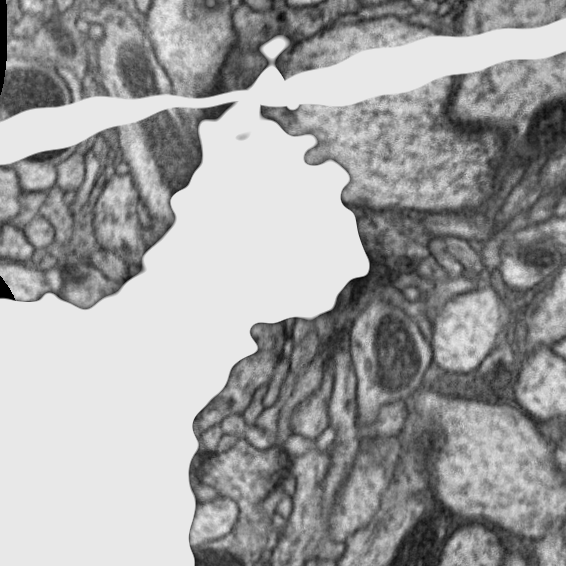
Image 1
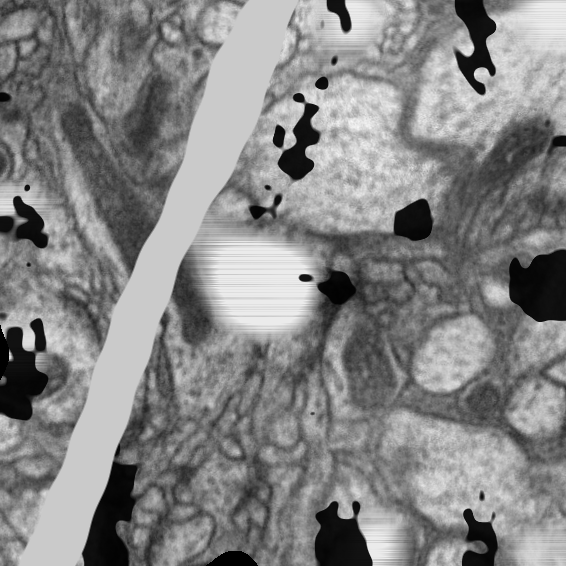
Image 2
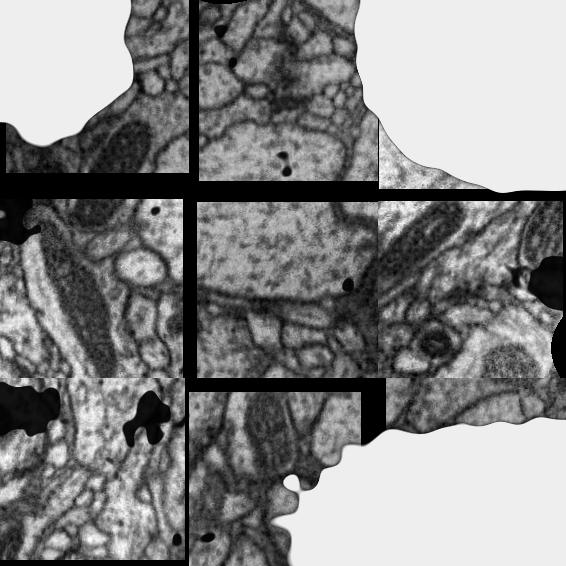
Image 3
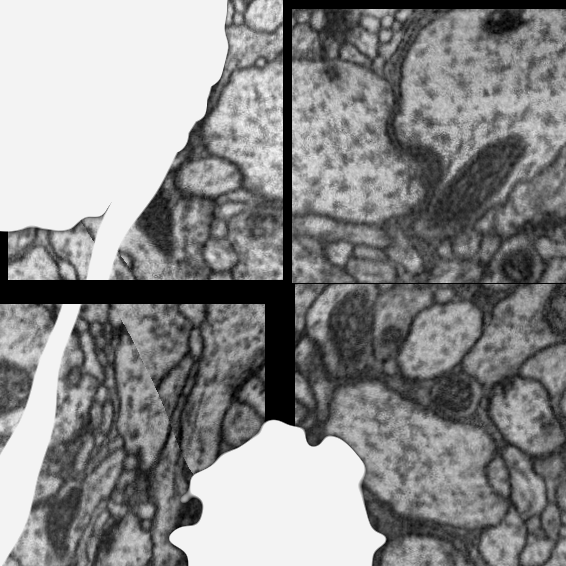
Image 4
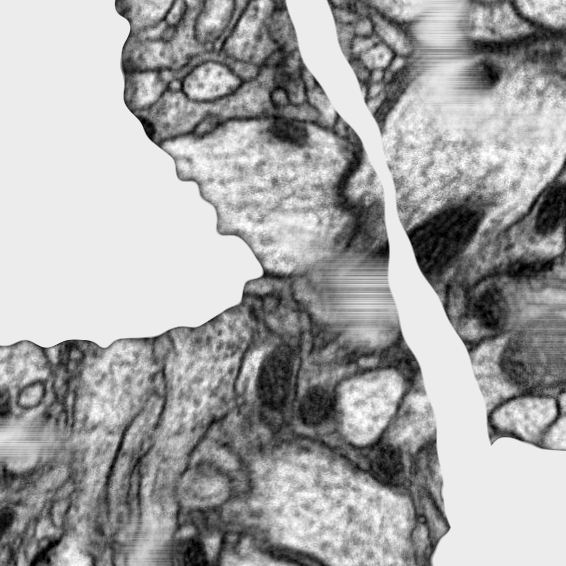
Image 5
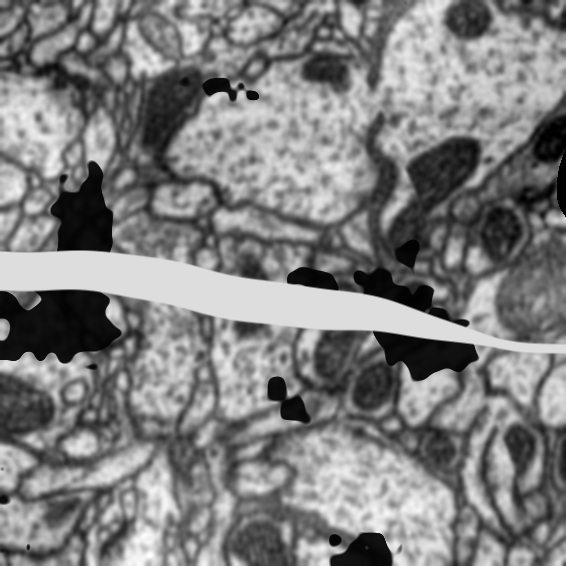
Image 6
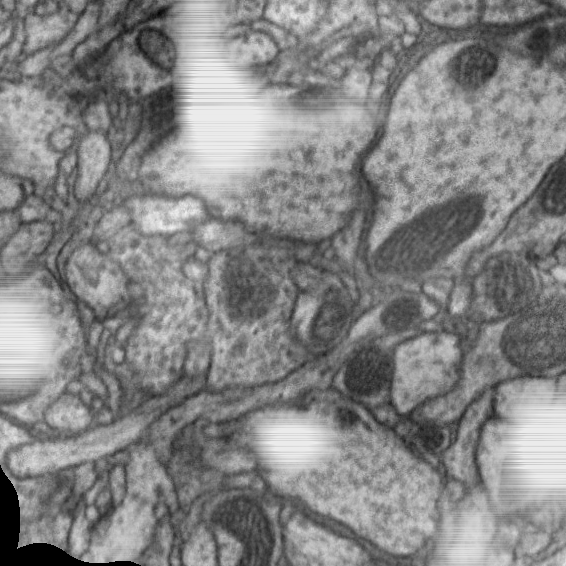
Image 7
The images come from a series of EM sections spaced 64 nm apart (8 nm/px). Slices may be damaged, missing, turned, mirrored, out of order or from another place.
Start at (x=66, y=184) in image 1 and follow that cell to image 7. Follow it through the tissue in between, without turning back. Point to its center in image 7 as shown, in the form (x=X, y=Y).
(x=34, y=209)

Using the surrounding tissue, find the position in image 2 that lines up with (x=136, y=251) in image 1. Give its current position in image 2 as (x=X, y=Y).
(x=72, y=275)

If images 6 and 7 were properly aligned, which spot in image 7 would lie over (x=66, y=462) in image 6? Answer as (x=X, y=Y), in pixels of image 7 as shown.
(x=55, y=438)

